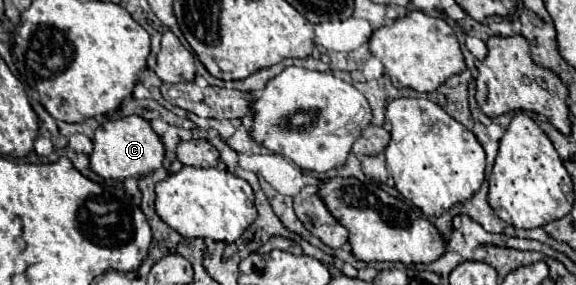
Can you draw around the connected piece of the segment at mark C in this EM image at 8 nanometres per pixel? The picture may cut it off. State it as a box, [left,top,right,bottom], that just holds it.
[91,114,165,180]

